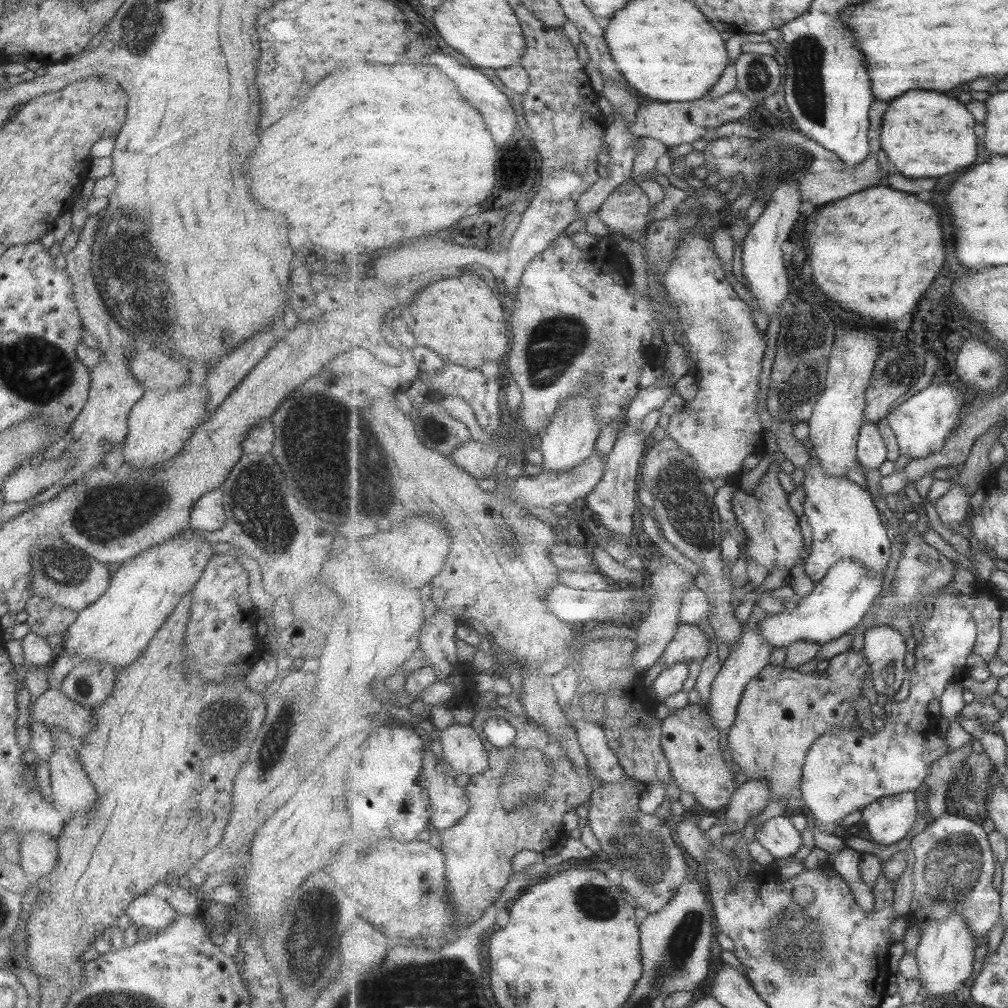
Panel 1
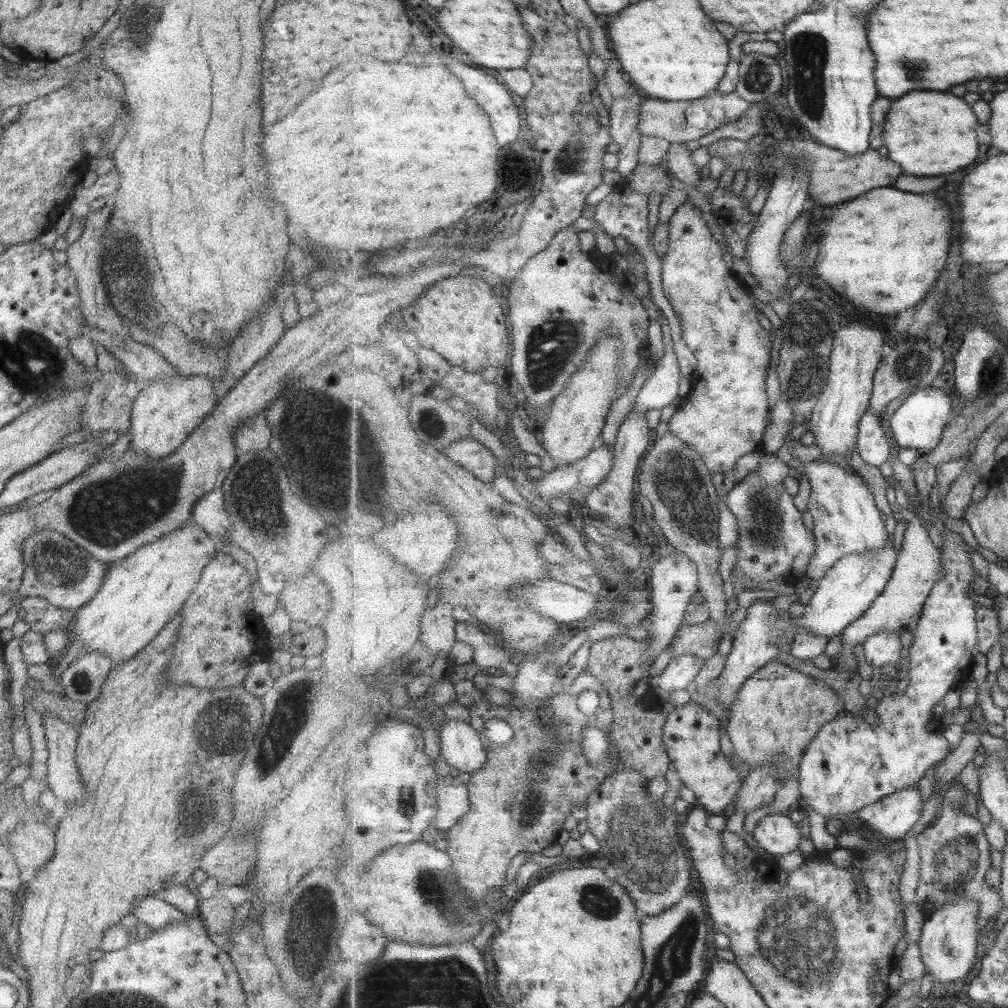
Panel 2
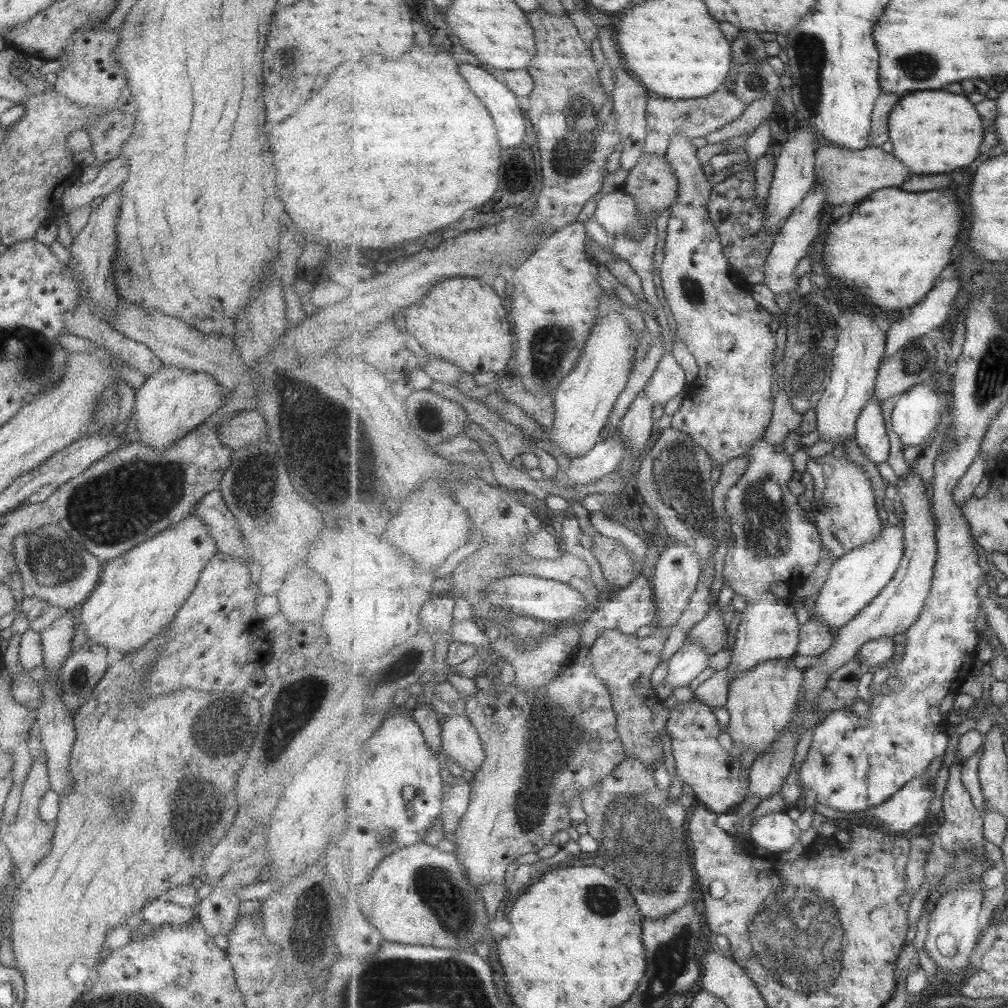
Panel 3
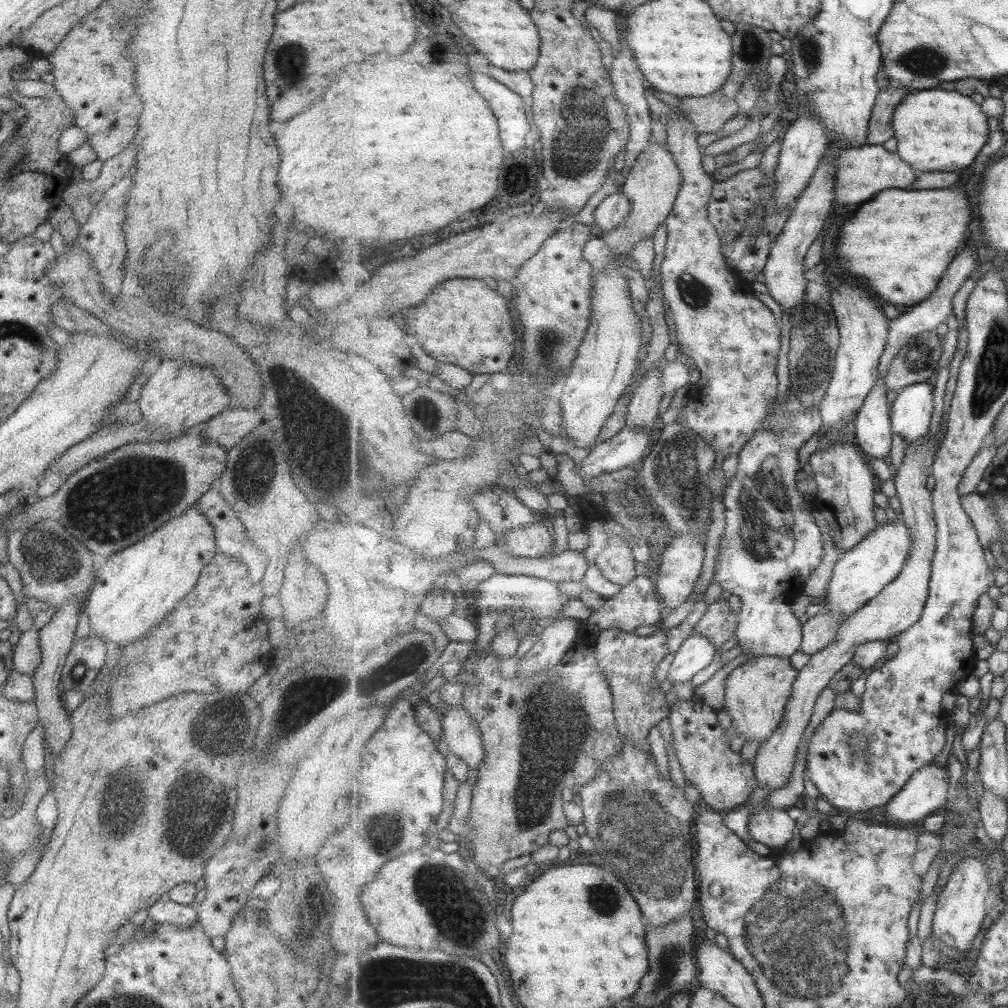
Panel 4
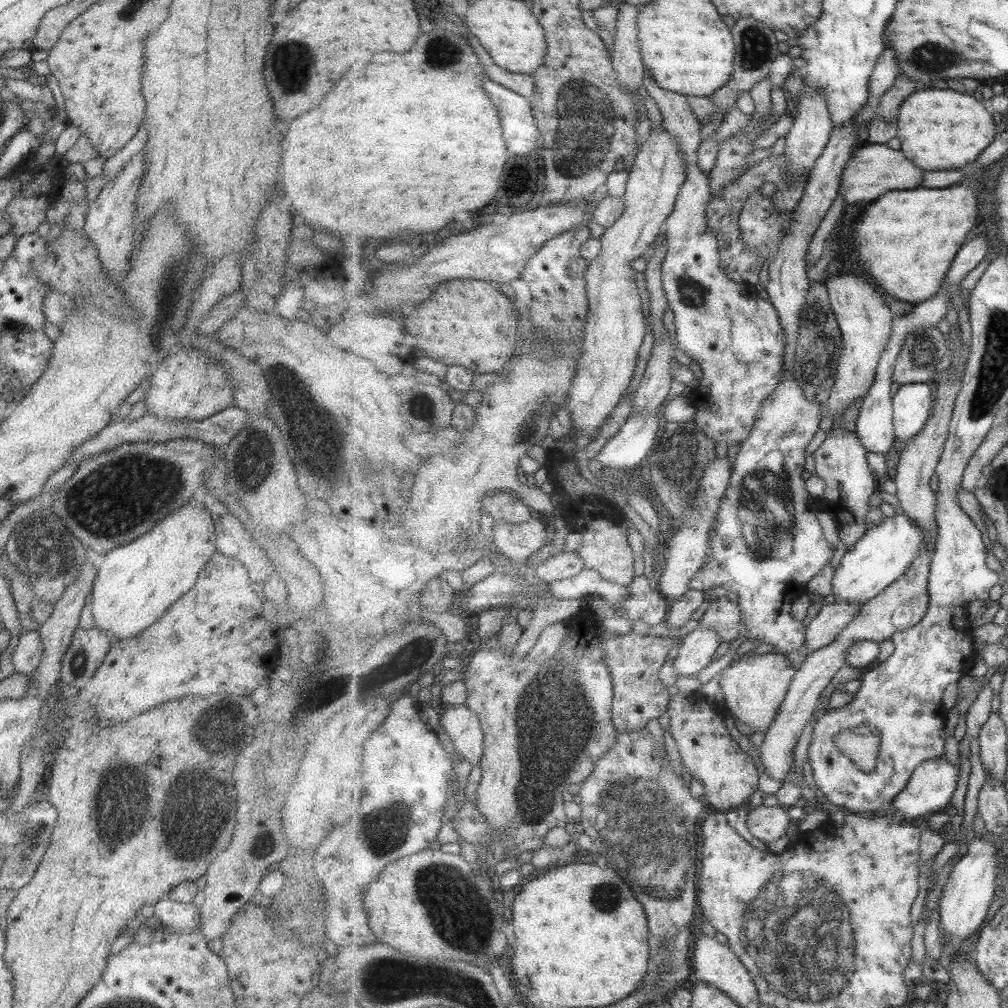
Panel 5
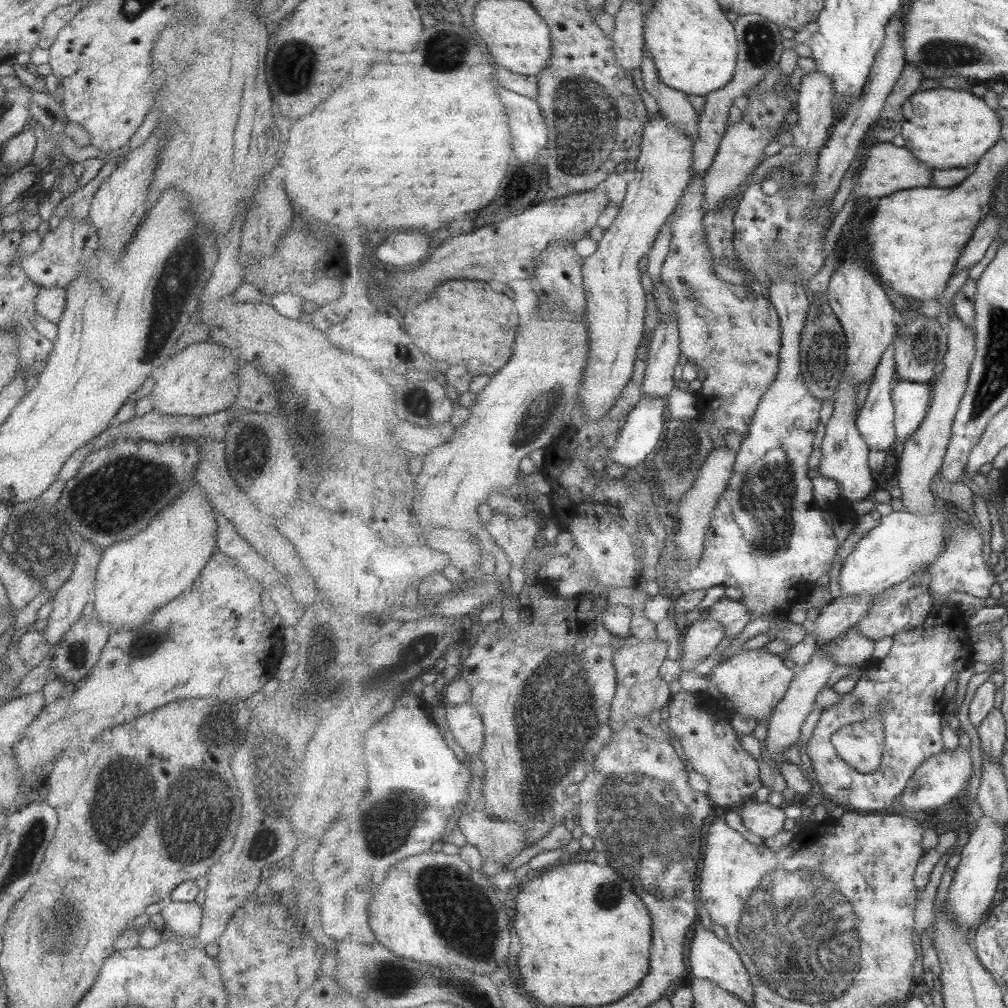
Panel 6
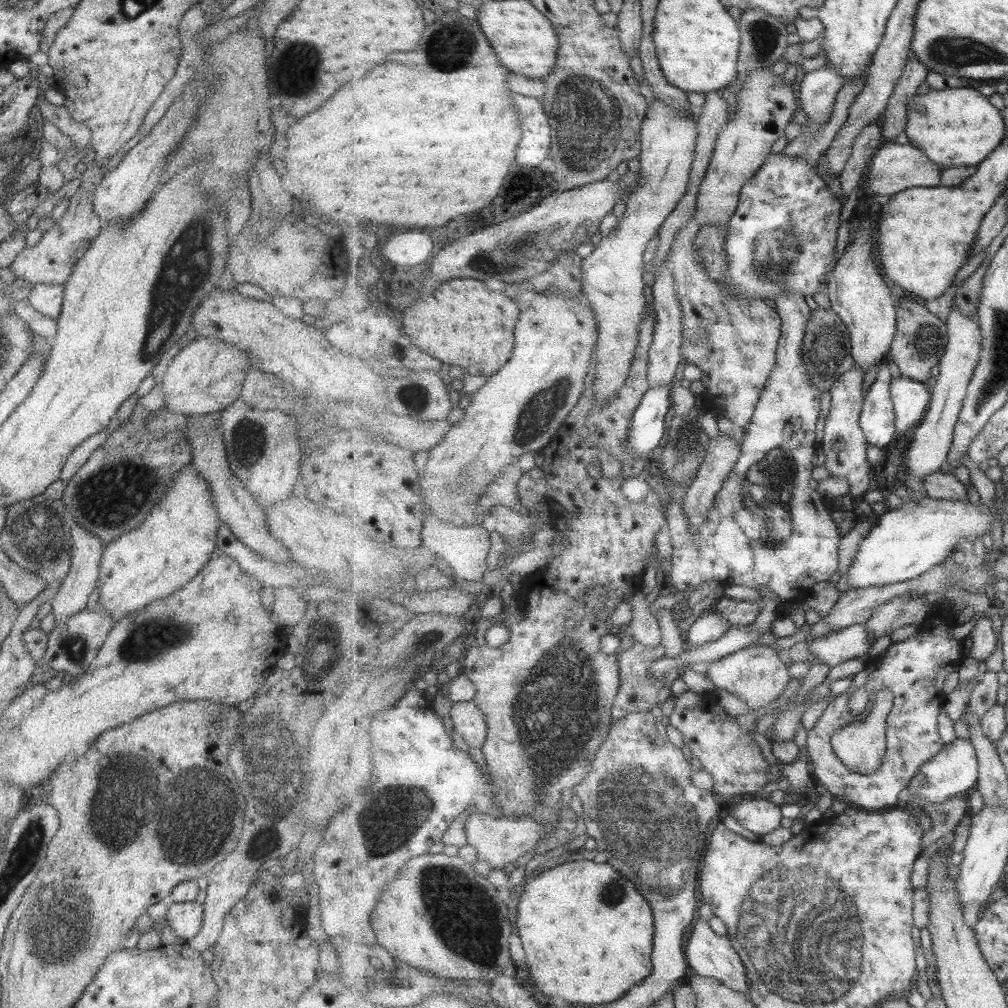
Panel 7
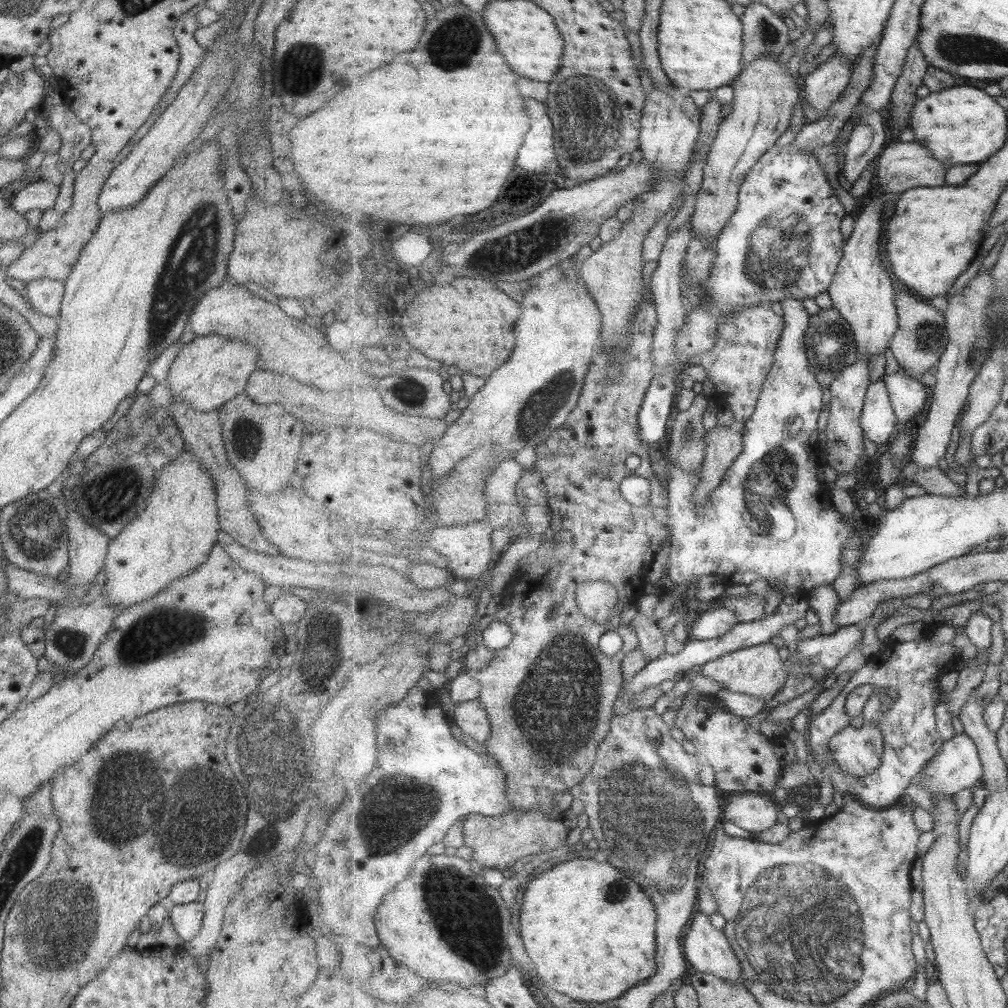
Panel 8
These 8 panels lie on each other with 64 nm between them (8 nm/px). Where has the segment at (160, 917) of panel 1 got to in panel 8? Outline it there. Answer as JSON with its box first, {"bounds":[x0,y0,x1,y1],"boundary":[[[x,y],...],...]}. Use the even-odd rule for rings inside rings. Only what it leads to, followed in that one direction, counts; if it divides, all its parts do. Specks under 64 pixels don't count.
{"bounds":[168,901,204,941],"boundary":[[[198,901],[186,902],[185,904],[172,905],[168,911],[175,932],[184,941],[191,940],[199,932],[204,913],[203,903]]]}

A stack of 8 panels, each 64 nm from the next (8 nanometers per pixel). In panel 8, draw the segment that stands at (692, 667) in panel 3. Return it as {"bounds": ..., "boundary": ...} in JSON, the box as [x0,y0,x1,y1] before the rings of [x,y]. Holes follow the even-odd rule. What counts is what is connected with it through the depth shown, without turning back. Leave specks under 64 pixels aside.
{"bounds":[689,605,738,640],"boundary":[[[725,605],[711,606],[698,616],[689,628],[689,640],[713,640],[720,638],[737,626],[738,616]]]}

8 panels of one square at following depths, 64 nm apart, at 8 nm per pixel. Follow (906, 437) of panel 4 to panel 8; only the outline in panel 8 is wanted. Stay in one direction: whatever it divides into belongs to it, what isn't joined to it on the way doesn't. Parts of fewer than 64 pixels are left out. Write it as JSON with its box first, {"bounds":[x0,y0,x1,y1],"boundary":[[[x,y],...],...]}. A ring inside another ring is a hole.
{"bounds":[884,370,927,427],"boundary":[[[901,370],[884,374],[884,381],[896,410],[899,427],[913,424],[913,418],[923,410],[927,402],[925,385],[915,376],[909,377]]]}

